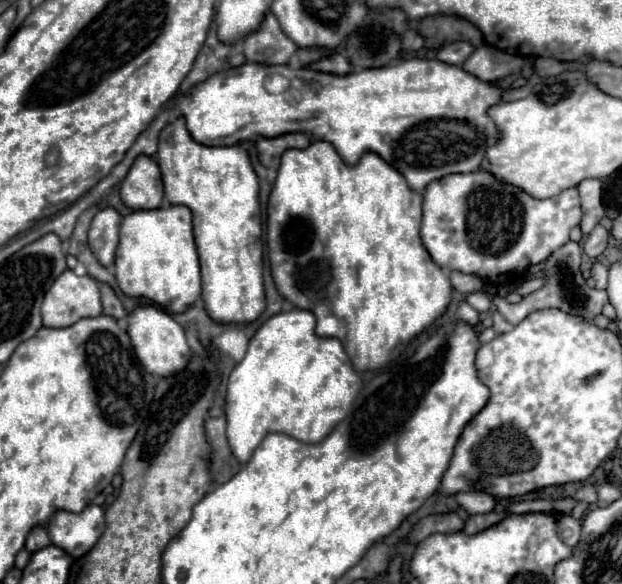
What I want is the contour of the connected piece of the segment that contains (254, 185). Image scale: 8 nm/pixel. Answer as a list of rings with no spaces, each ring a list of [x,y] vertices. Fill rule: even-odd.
[[[184,120],[168,124],[160,134],[158,166],[168,204],[184,204],[192,212],[194,238],[202,268],[202,302],[218,324],[250,324],[266,308],[262,286],[262,220],[258,178],[248,154],[236,146],[204,146],[190,138]]]

